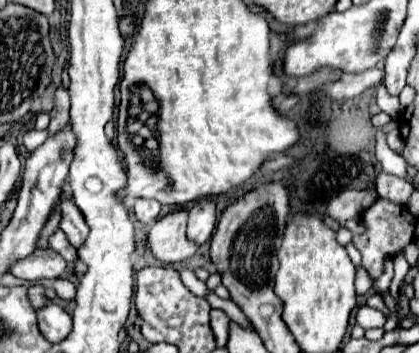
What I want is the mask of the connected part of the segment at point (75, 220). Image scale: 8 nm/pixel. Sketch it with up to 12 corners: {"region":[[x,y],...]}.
{"region":[[73,201],[61,203],[61,231],[79,249],[89,227]]}

